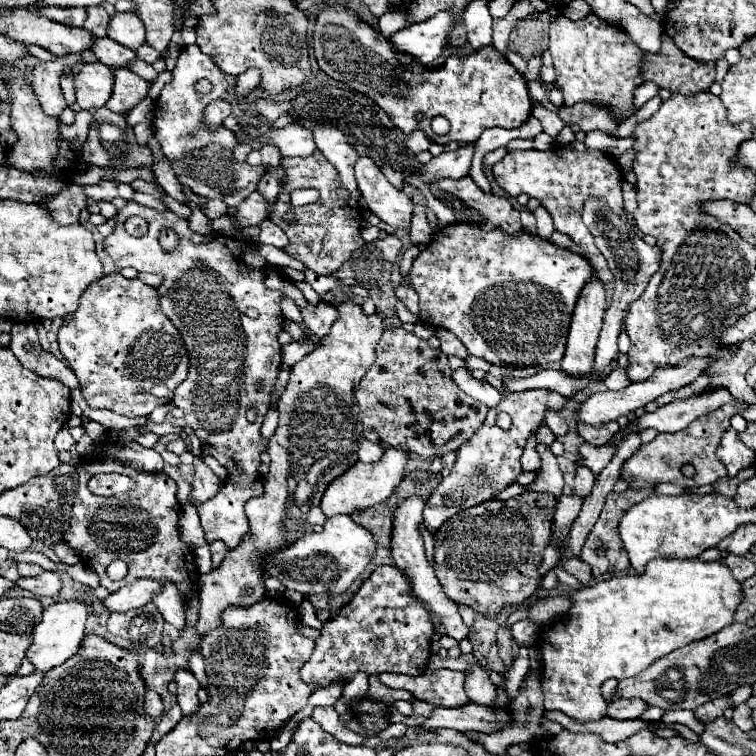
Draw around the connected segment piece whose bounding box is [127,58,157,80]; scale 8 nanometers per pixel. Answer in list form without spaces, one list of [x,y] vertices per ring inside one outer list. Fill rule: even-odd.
[[[139,58],[133,59],[133,62],[130,62],[127,68],[138,76],[145,78],[145,80],[155,80],[157,78],[157,72],[153,70],[153,66],[149,66],[149,64]]]

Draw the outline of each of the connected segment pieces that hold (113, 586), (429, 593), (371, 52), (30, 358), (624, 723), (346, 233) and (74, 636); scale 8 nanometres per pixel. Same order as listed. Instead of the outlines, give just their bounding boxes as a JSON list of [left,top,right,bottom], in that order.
[[63,456,199,628],[391,496,469,640],[313,4,531,144],[9,322,79,388],[545,712,651,742],[271,150,365,276],[27,600,89,672]]

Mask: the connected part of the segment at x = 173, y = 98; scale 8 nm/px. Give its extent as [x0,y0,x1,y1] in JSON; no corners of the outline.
[153,46,237,160]

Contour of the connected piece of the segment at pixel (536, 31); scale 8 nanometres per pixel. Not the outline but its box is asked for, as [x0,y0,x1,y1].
[509,14,551,60]

